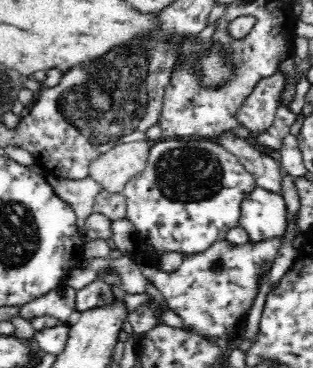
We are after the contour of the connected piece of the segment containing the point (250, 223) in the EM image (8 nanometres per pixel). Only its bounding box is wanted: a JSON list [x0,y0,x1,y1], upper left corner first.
[238,186,287,241]

